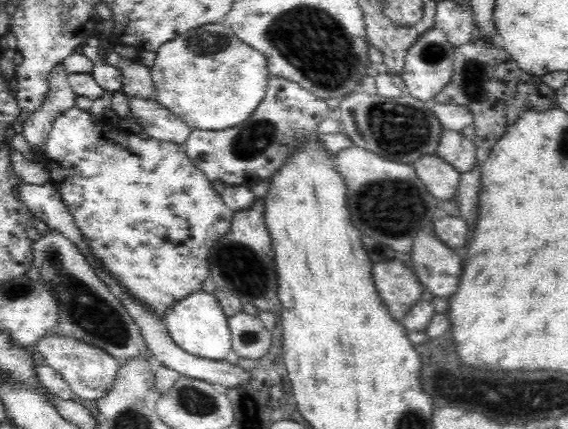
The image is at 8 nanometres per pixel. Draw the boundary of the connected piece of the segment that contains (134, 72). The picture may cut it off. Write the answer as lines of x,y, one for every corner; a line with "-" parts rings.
112,49
107,53
105,61
121,70
124,80
121,91
127,97
151,98
155,96
150,68
136,62
135,59
121,58

